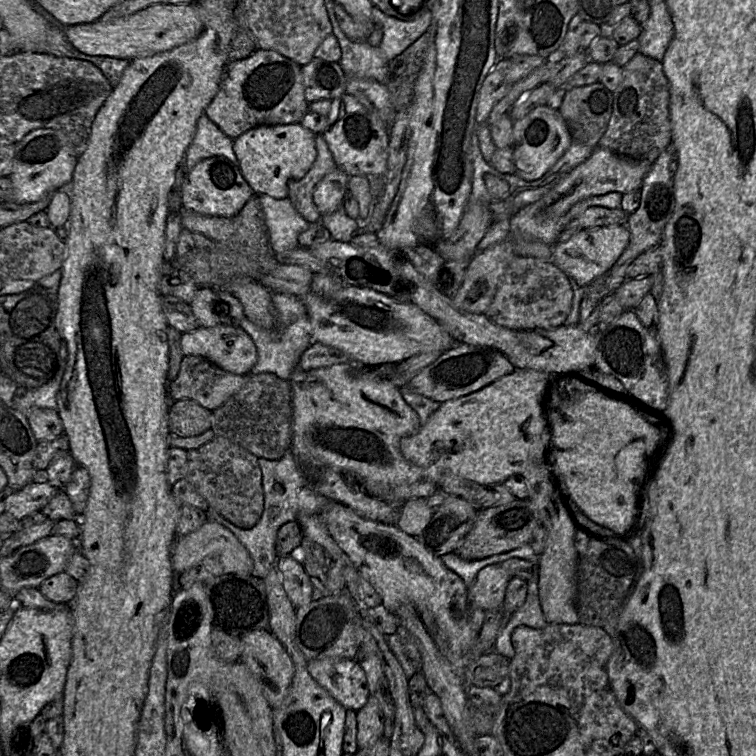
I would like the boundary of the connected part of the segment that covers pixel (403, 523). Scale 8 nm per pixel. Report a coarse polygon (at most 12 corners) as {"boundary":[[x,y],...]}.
{"boundary":[[426,498],[400,506],[396,525],[415,537],[433,513]]}

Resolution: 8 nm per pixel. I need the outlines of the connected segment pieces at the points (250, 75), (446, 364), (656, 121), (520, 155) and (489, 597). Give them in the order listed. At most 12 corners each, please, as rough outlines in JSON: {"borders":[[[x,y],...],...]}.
{"borders":[[[257,49],[229,61],[204,114],[232,140],[300,123],[300,65]],[[457,343],[407,386],[443,403],[514,370],[497,349]],[[662,62],[622,66],[598,146],[652,164],[671,146]],[[559,109],[512,126],[515,175],[542,177],[573,141]],[[501,563],[483,567],[467,588],[483,610],[502,605],[511,577]]]}

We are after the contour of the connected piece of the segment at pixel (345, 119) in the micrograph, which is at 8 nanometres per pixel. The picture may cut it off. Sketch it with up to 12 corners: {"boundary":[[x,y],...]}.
{"boundary":[[352,95],[320,134],[348,176],[387,172],[388,128]]}

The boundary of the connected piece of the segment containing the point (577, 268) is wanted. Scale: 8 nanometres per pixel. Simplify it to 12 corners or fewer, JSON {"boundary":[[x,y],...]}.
{"boundary":[[626,225],[582,229],[552,246],[551,262],[584,287],[629,243]]}

